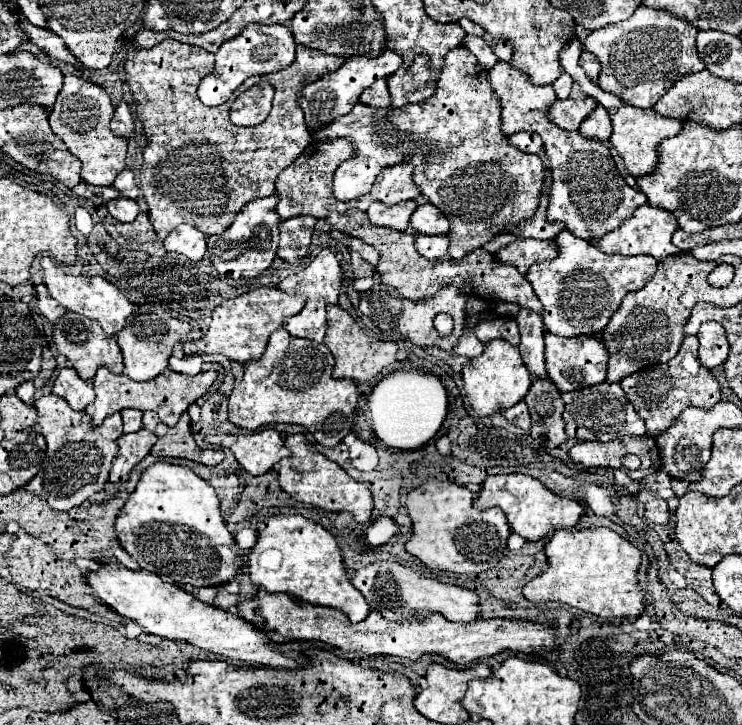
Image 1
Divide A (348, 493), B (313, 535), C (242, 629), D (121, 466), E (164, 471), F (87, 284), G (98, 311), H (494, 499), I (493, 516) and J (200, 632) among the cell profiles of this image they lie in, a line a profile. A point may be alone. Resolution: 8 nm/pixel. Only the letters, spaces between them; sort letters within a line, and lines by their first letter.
A
B
C J
D
E
F G
H
I

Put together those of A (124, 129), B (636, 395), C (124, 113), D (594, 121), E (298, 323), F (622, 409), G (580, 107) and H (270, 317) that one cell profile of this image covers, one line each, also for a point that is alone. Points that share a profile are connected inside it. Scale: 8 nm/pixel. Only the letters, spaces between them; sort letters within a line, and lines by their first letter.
A C
B
D
E
F
G
H

